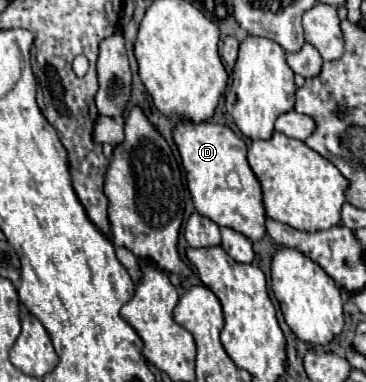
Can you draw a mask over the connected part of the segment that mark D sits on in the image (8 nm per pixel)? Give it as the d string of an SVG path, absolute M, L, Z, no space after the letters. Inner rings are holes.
M179 121L175 131L173 131L173 139L177 143L177 149L181 153L183 159L183 167L185 167L185 175L187 175L187 185L189 185L189 193L193 199L193 205L197 209L197 213L193 213L185 225L185 239L191 247L213 247L221 243L221 235L219 235L219 227L229 227L235 229L239 233L243 233L247 239L251 241L259 241L265 237L265 205L263 205L263 193L261 193L261 183L255 177L255 173L251 171L249 163L247 163L247 147L243 143L241 137L237 137L229 127L225 125L215 125L215 123L183 123ZM227 173L239 173L241 177L241 191L235 191L227 185Z

